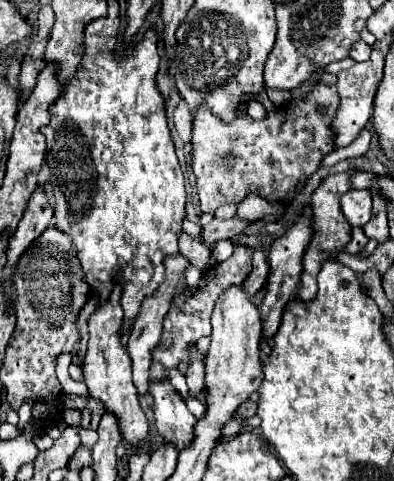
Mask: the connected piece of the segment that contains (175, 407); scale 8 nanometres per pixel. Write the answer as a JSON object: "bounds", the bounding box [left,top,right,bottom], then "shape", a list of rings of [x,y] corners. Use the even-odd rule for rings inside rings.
{"bounds":[148,381,196,451],"shape":[[[170,381],[150,383],[148,389],[154,397],[154,417],[158,433],[164,437],[164,443],[174,445],[178,451],[192,445],[196,417],[186,409],[184,399],[174,391]]]}

